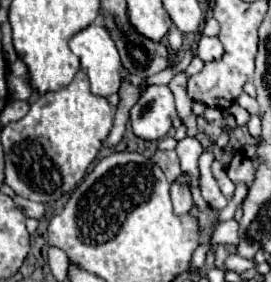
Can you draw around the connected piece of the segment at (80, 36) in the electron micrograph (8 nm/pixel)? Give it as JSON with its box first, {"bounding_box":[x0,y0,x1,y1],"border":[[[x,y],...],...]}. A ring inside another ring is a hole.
{"bounding_box":[70,23,120,97],"border":[[[92,23],[70,39],[72,53],[80,59],[80,69],[88,75],[92,93],[110,97],[120,87],[120,55],[114,41],[100,23]]]}

